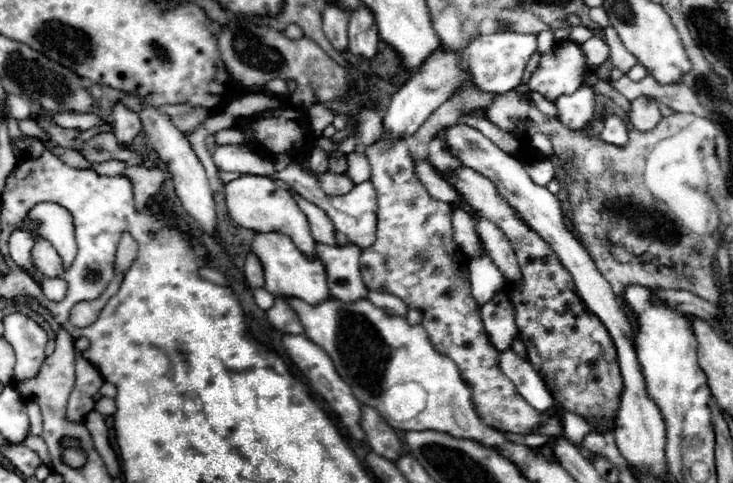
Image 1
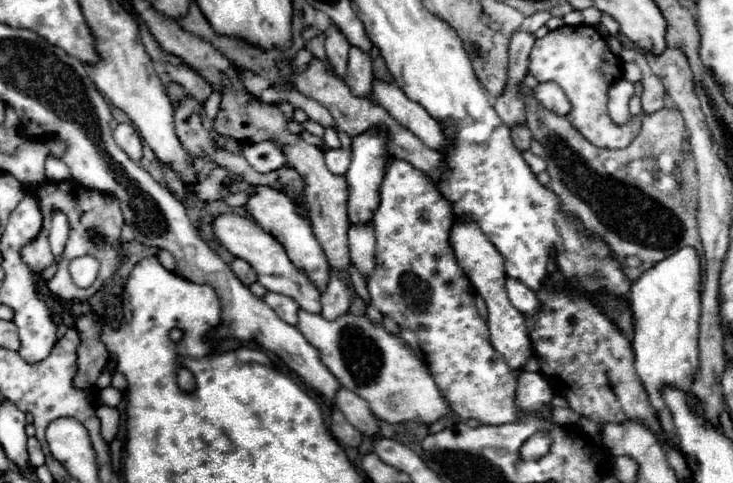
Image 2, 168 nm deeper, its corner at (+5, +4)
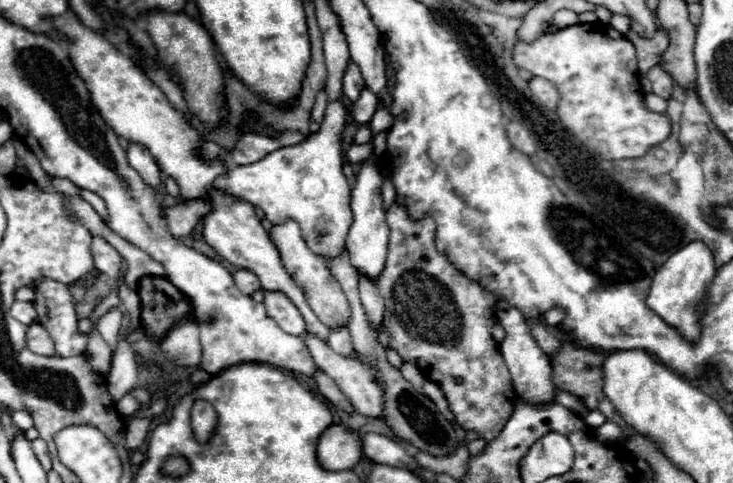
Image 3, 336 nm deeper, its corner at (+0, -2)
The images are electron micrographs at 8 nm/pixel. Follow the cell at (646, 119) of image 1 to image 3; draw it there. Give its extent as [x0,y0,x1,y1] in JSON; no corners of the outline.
[646,66,674,100]

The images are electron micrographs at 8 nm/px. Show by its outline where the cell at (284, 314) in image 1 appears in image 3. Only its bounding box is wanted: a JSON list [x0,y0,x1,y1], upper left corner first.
[264,292,306,336]

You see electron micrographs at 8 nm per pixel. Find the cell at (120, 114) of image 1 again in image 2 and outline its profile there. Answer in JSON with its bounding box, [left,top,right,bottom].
[113,124,143,162]

